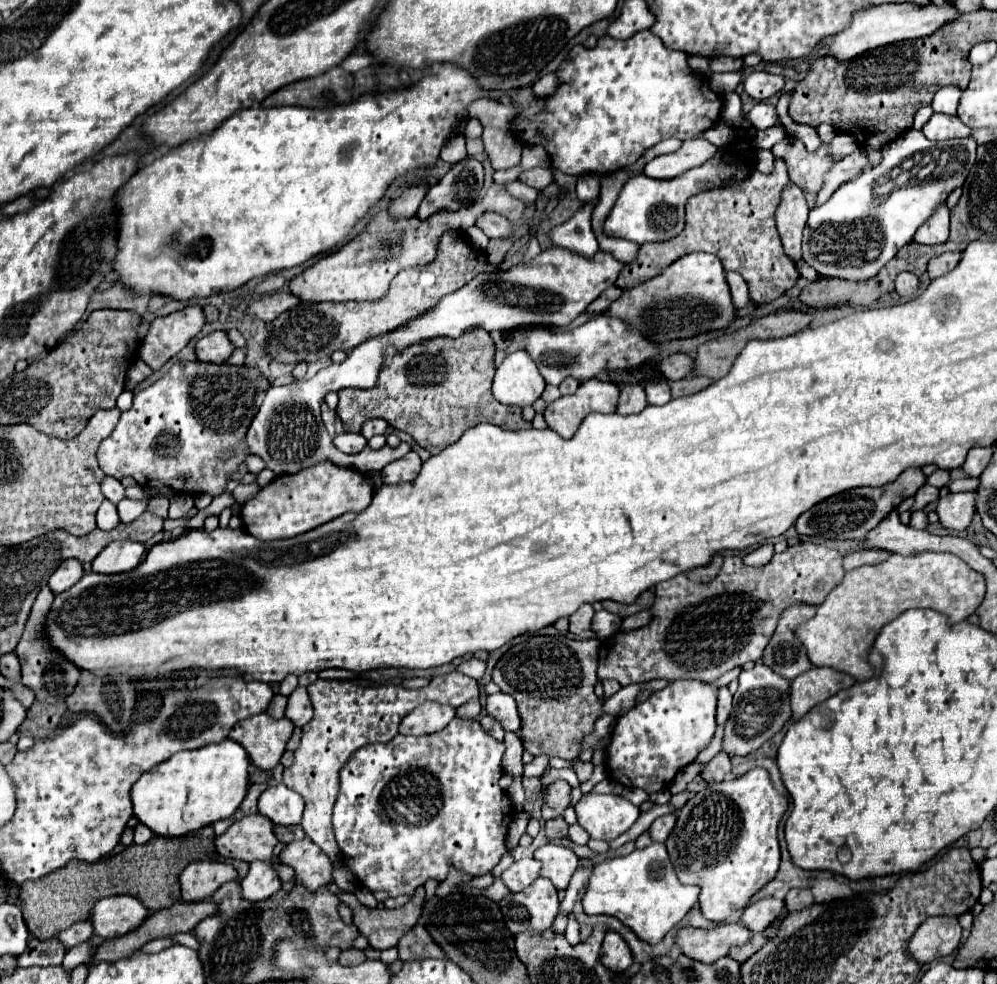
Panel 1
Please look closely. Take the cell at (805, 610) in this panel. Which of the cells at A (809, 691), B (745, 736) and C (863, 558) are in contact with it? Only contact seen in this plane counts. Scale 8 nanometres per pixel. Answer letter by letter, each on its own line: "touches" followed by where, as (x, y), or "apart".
A: touches (804, 646)
B: touches (774, 671)
C: apart

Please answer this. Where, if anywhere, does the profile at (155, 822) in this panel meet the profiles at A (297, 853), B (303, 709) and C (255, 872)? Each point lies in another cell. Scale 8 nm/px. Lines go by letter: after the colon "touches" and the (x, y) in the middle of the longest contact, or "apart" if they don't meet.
A: apart
B: apart
C: apart

